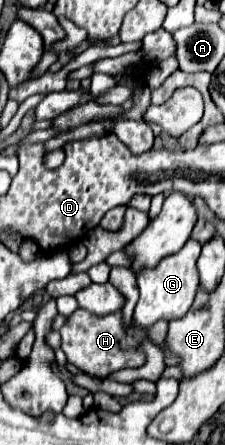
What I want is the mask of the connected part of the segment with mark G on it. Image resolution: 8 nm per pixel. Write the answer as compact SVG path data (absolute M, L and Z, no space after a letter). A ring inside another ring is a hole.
M189 238L187 244L177 254L163 258L155 268L145 268L143 272L137 272L139 302L135 306L133 320L139 326L151 326L157 320L171 320L187 314L199 286L199 272L195 266L199 254L201 254L201 244Z

